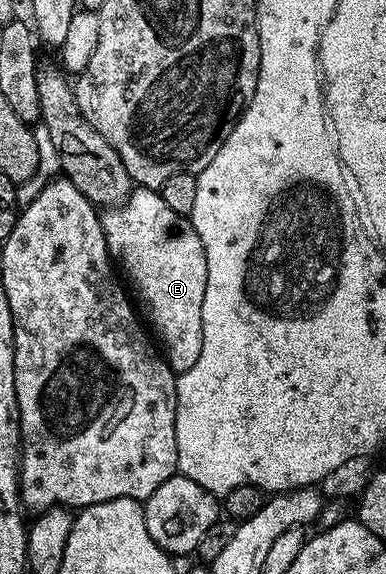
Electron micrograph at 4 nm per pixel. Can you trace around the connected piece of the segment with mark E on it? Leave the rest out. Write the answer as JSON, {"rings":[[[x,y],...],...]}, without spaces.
{"rings":[[[144,187],[134,188],[129,198],[119,206],[106,208],[100,214],[100,218],[109,256],[119,269],[121,264],[120,272],[122,274],[125,272],[129,276],[128,284],[131,289],[133,284],[132,292],[135,297],[137,292],[136,300],[139,305],[141,300],[140,308],[143,310],[144,320],[147,325],[149,320],[148,328],[155,337],[157,332],[156,340],[163,350],[165,362],[177,375],[195,367],[195,363],[199,360],[199,351],[203,351],[203,295],[207,287],[207,255],[203,251],[199,235],[193,229],[192,220],[188,216],[171,211],[171,207],[163,203],[158,190]]]}

